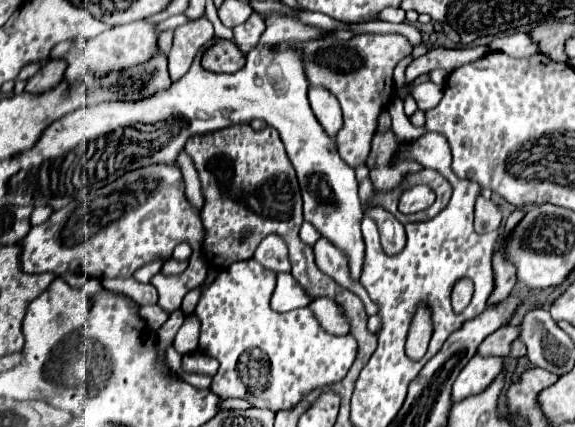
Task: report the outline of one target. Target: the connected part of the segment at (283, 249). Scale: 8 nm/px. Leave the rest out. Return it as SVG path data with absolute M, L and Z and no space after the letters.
M269 234L263 242L260 242L253 258L273 272L291 272L287 244L277 234Z

